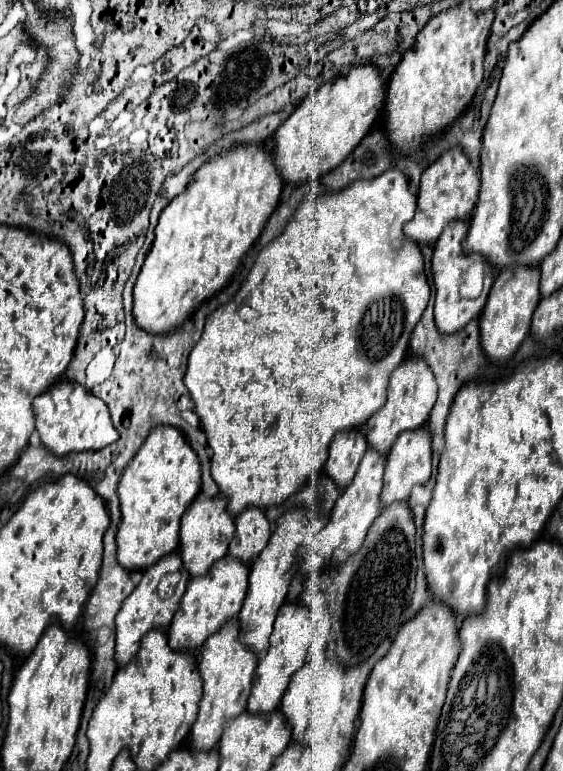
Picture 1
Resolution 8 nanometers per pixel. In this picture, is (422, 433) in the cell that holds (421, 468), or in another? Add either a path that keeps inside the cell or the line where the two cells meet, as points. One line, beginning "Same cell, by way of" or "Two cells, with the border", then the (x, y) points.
Same cell, by way of (424, 469)

